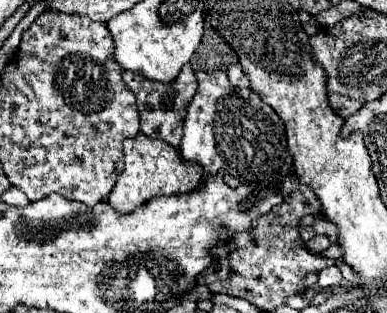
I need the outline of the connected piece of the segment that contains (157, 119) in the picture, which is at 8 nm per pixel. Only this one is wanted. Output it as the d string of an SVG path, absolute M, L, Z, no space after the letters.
M185 65L185 69L181 69L179 77L169 83L163 85L159 81L151 81L145 77L139 77L139 73L123 73L123 79L127 83L127 87L135 93L137 97L137 109L139 109L139 119L141 119L141 131L147 137L155 137L155 139L163 139L167 143L171 143L175 149L179 149L179 141L183 135L183 117L185 117L185 109L189 105L189 101L195 95L195 73L191 69L191 65Z

